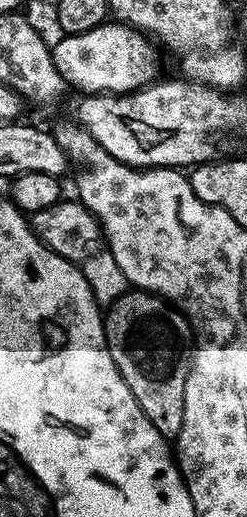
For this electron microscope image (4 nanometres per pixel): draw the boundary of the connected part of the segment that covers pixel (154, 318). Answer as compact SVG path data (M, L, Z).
M142 289L124 293L103 314L104 344L114 359L114 367L126 379L130 395L138 399L138 407L158 427L165 439L174 439L182 431L184 400L186 399L186 349L184 341L193 340L187 317L164 298Z

